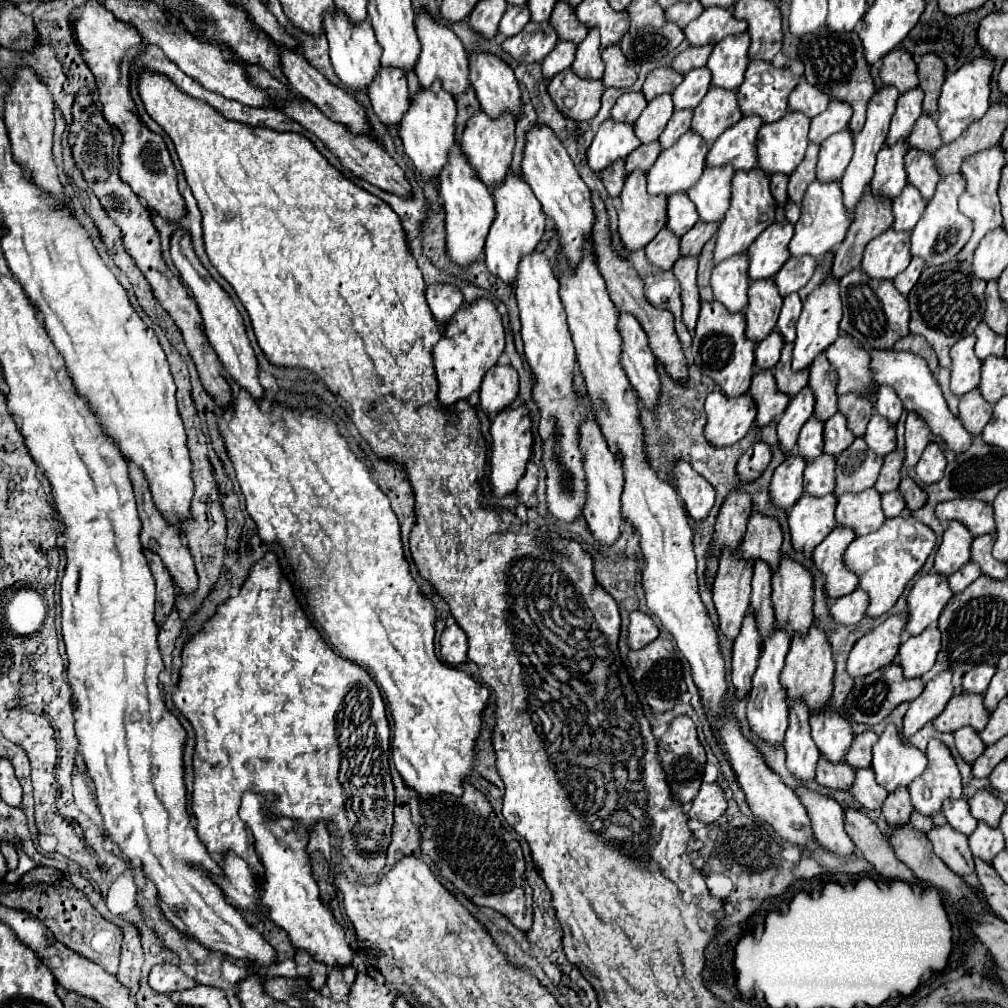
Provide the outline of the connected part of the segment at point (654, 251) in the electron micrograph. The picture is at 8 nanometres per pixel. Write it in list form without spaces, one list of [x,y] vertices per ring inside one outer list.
[[[662,228],[652,240],[650,244],[646,244],[646,256],[648,260],[662,268],[662,270],[670,270],[674,266],[674,262],[680,258],[680,250],[678,250],[678,236],[674,236],[668,228]]]

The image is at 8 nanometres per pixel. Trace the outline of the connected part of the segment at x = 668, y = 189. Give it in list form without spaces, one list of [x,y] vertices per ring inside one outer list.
[[[686,132],[674,146],[662,150],[656,164],[648,170],[648,192],[666,196],[686,192],[702,176],[708,150],[710,144],[702,136]]]

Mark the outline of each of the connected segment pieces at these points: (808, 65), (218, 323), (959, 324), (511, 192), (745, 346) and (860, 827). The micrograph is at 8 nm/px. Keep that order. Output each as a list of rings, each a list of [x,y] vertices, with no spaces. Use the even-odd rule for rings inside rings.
[[[822,26],[818,32],[810,32],[810,36],[802,36],[798,40],[798,56],[804,64],[804,76],[812,86],[830,94],[832,100],[844,100],[854,108],[848,128],[858,132],[864,126],[868,100],[874,94],[874,78],[870,74],[870,66],[866,64],[858,34],[846,32],[846,36],[838,36],[838,32],[830,32],[830,28]]]
[[[174,230],[172,236],[170,236],[170,254],[172,254],[172,262],[174,266],[178,268],[184,284],[188,286],[188,290],[192,292],[192,298],[196,300],[198,304],[198,310],[202,314],[202,320],[204,320],[204,330],[206,330],[206,336],[210,340],[210,344],[214,346],[214,350],[218,352],[228,376],[238,384],[242,386],[244,390],[248,390],[254,398],[262,396],[262,386],[258,382],[258,362],[256,362],[256,356],[254,356],[254,350],[250,346],[250,340],[246,336],[246,330],[244,330],[244,322],[242,322],[242,316],[238,312],[238,308],[234,306],[234,302],[230,300],[230,296],[222,290],[222,286],[208,274],[208,270],[202,266],[202,262],[198,260],[198,256],[194,254],[194,248],[192,248],[192,242],[190,242],[190,234],[188,230]]]
[[[952,260],[940,266],[926,266],[918,284],[910,290],[910,332],[920,334],[928,340],[938,356],[940,366],[950,366],[948,350],[952,348],[952,344],[972,334],[976,324],[982,322],[982,312],[986,310],[984,288],[986,282],[974,276],[970,264],[958,264],[958,260]]]
[[[510,170],[510,174],[506,174],[506,180],[502,184],[494,186],[492,196],[494,196],[494,204],[496,204],[496,216],[494,216],[494,224],[490,226],[490,232],[488,232],[488,238],[484,244],[486,266],[496,278],[512,284],[516,280],[518,260],[524,254],[534,252],[536,246],[540,244],[544,226],[546,226],[546,214],[542,212],[542,206],[538,204],[530,186],[514,170]]]
[[[702,302],[700,316],[692,340],[692,356],[694,364],[700,368],[700,372],[708,374],[726,396],[736,398],[750,388],[750,380],[754,374],[754,350],[756,344],[744,336],[744,314],[728,312],[722,304],[714,302]]]
[[[844,806],[844,828],[854,840],[856,852],[868,860],[882,876],[894,880],[914,880],[914,874],[896,858],[886,836],[860,808]]]

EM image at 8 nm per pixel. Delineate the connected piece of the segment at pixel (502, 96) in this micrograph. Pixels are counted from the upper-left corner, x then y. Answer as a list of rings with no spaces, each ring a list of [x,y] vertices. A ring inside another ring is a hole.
[[[472,52],[468,56],[468,68],[470,86],[486,114],[492,118],[504,112],[512,112],[514,116],[520,114],[520,86],[512,68],[502,58],[490,52]]]

